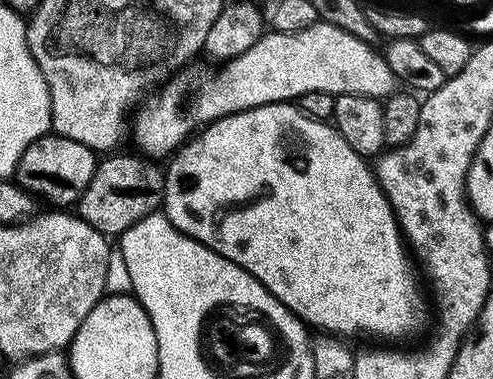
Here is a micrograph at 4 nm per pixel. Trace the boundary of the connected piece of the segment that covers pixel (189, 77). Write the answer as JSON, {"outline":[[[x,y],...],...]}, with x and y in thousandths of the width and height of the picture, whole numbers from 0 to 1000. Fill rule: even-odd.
{"outline":[[[647,58],[625,69],[625,79],[609,79],[609,90],[542,82],[515,121],[505,124],[485,150],[456,161],[444,190],[418,169],[387,164],[363,179],[310,251],[298,251],[296,277],[292,264],[286,282],[270,298],[268,359],[272,348],[272,380],[282,391],[274,393],[296,417],[323,417],[320,412],[337,417],[387,367],[389,354],[400,351],[416,330],[432,327],[436,317],[538,274],[596,269],[633,237],[675,243],[688,253],[730,248],[761,259],[789,256],[801,240],[803,206],[787,174],[781,145],[773,135],[757,137],[759,132],[730,100],[706,90],[706,79],[690,79],[671,63]]]}

